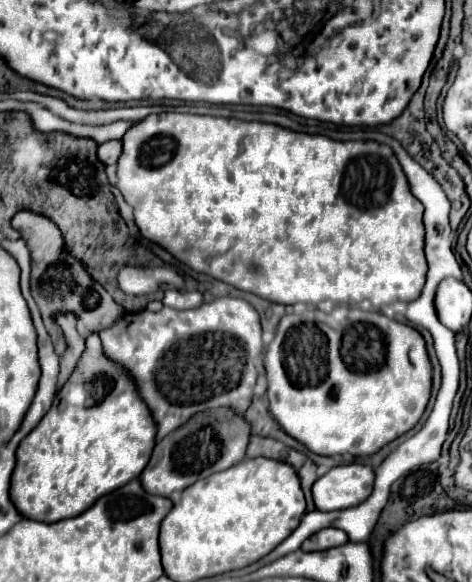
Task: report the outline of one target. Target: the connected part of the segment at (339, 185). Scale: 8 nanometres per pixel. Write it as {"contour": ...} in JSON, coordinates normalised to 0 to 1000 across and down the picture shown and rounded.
{"contour":[[[339,194],[314,198],[305,208],[284,211],[275,225],[258,235],[258,266],[246,290],[246,321],[263,345],[280,356],[284,383],[297,404],[343,428],[352,428],[381,452],[398,455],[419,469],[436,469],[462,483],[475,483],[508,500],[538,503],[555,514],[627,524],[627,521],[763,521],[780,514],[797,531],[826,524],[835,517],[869,521],[877,517],[903,483],[903,445],[898,445],[898,383],[894,383],[894,349],[869,332],[860,301],[822,249],[792,242],[703,242],[682,232],[623,229],[614,222],[572,215],[572,211],[517,211],[504,204],[409,198],[398,194]]]}

